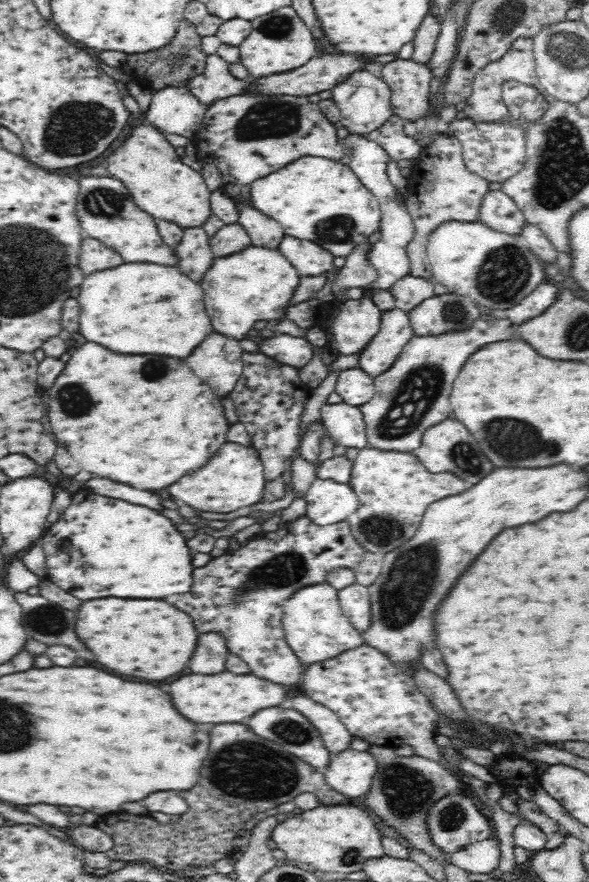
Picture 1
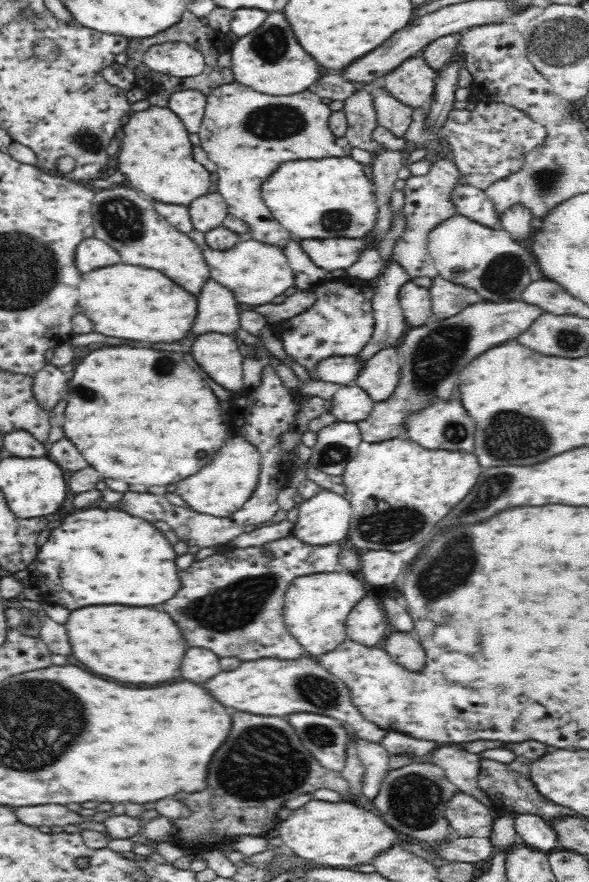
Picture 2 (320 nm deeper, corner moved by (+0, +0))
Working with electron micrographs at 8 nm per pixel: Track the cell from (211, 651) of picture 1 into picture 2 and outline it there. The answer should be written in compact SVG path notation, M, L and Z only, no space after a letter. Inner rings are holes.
M188 648L184 660L182 660L182 676L184 678L198 678L198 680L208 680L216 676L220 670L218 656L210 652L208 648Z

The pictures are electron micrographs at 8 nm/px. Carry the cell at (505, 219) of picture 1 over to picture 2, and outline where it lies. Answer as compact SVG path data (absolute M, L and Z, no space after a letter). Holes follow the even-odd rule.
M460 184L453 192L458 214L490 228L500 228L501 215L485 191L470 184Z

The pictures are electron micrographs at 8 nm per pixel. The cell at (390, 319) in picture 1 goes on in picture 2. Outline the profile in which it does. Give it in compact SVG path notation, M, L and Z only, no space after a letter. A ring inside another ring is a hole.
M400 340L363 361L354 380L354 384L364 389L374 402L387 399L397 385L401 369L401 356L397 349L399 343Z

